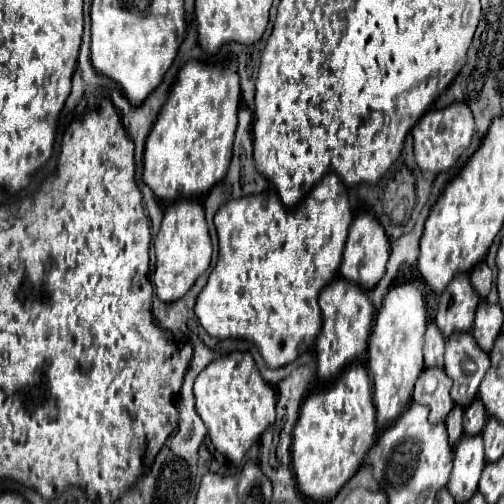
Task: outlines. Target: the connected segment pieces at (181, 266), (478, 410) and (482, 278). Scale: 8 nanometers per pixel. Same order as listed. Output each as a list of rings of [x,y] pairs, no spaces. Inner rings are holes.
[[[175,201],[165,209],[165,217],[161,223],[161,229],[153,241],[155,245],[155,259],[157,259],[157,267],[155,267],[155,275],[153,275],[153,283],[155,283],[155,293],[161,301],[171,303],[181,299],[181,295],[185,295],[185,291],[189,291],[189,287],[195,283],[195,279],[209,267],[211,263],[211,237],[209,237],[209,229],[205,223],[205,209],[201,207],[201,203],[197,201]]]
[[[475,399],[467,409],[465,409],[465,415],[463,415],[463,429],[465,433],[469,435],[479,435],[485,427],[485,421],[487,421],[487,411],[485,411],[485,405],[481,403],[481,399]]]
[[[485,261],[477,263],[477,265],[473,267],[473,271],[471,271],[471,283],[473,283],[473,287],[477,289],[477,293],[479,293],[481,299],[487,297],[487,293],[489,293],[489,289],[491,289],[491,281],[493,281],[493,273],[491,273],[489,265],[487,265]]]

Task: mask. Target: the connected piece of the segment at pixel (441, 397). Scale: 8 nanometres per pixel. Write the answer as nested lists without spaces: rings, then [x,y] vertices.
[[[423,369],[413,391],[413,401],[427,405],[431,409],[429,419],[443,421],[453,407],[449,395],[449,379],[443,369]]]

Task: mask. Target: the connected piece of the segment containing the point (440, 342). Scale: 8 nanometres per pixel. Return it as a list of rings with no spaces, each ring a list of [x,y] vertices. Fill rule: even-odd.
[[[431,321],[431,323],[427,325],[425,345],[423,345],[425,367],[443,367],[443,345],[445,345],[445,335],[443,335],[441,329]]]

